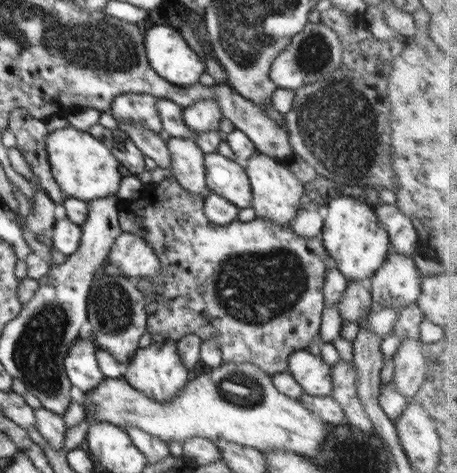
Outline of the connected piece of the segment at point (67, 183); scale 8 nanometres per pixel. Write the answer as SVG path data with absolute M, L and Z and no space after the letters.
M68 126L50 132L46 137L46 152L48 152L52 175L56 182L58 182L58 186L62 188L62 192L67 196L87 200L89 202L90 200L102 199L108 197L108 195L117 193L123 178L119 171L121 162L102 140L92 136L90 132L78 130L74 128L74 126Z

